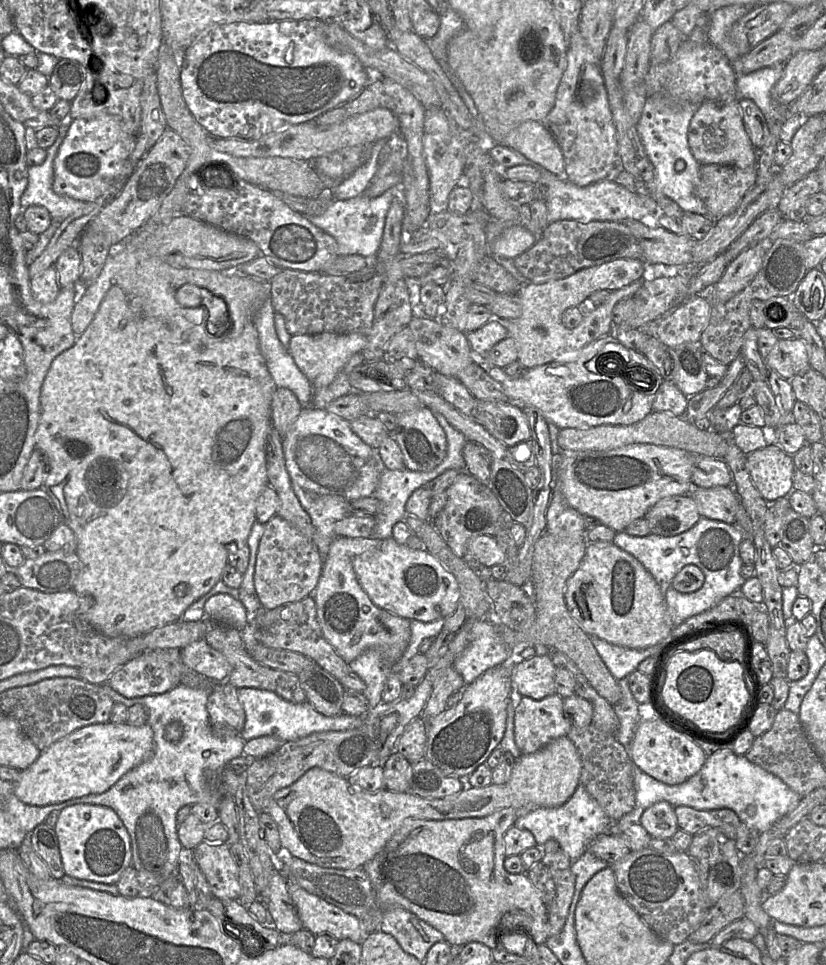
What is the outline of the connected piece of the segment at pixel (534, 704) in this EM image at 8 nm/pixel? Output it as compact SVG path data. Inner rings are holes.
M557 693L541 700L524 696L517 697L514 726L515 743L522 754L534 753L549 742L567 736L572 727L564 715L563 698Z

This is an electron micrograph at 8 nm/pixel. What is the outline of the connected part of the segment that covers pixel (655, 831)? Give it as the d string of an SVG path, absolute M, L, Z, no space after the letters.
M661 801L647 808L639 823L653 838L671 839L679 829L674 807Z

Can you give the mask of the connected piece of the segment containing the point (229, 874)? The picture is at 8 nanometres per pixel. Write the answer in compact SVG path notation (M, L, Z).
M201 842L193 854L214 897L238 901L241 894L239 870L228 844Z

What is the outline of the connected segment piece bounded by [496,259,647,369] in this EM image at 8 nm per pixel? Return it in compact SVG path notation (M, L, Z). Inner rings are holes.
M617 259L598 266L586 268L557 281L540 284L526 282L521 285L516 295L522 305L522 314L517 319L497 317L507 330L517 347L518 359L526 369L551 362L574 362L581 350L590 342L613 333L615 326L612 319L613 308L607 307L607 301L585 311L579 325L566 329L560 323L560 313L573 306L583 304L590 294L597 290L615 291L635 281L643 279L646 263L637 259Z

